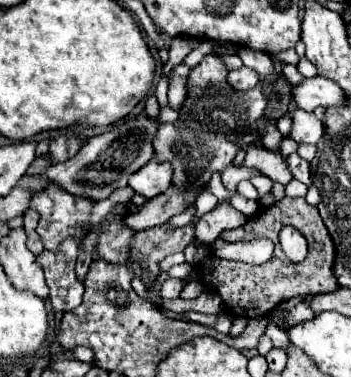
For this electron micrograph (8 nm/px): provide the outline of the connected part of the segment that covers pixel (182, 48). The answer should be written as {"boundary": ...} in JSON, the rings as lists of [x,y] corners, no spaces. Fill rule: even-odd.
{"boundary":[[[176,37],[176,39],[172,39],[169,48],[169,60],[163,65],[164,69],[162,70],[167,79],[170,78],[171,68],[180,65],[180,63],[184,61],[184,57],[186,57],[192,49],[194,49],[194,43],[192,43],[190,39],[186,39],[186,37]]]}

